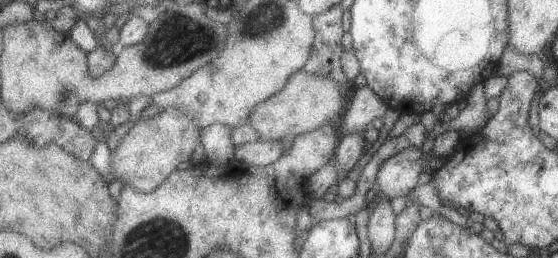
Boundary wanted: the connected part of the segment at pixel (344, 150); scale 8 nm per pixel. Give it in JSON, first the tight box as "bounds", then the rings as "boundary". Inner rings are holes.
{"bounds":[331,131,367,181],"boundary":[[[364,131],[342,134],[338,139],[338,146],[334,153],[334,163],[331,163],[337,172],[338,181],[345,177],[345,171],[355,165],[367,148],[364,140]]]}

